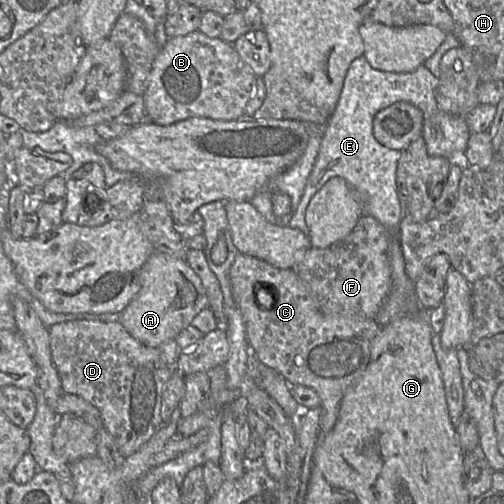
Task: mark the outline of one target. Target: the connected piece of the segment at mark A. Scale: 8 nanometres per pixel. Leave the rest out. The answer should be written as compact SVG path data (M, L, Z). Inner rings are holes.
M154 251L141 269L140 289L120 313L119 322L140 343L158 348L166 341L175 340L205 308L209 308L206 291L186 259Z

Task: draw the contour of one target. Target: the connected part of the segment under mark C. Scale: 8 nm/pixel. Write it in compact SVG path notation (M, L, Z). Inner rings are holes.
M238 253L229 271L229 282L235 303L242 314L248 345L253 355L281 374L290 385L308 386L317 392L322 408L318 432L318 442L321 441L333 429L346 391L368 366L371 342L381 326L375 319L354 313L321 313L309 289L291 268L276 268L249 255Z

